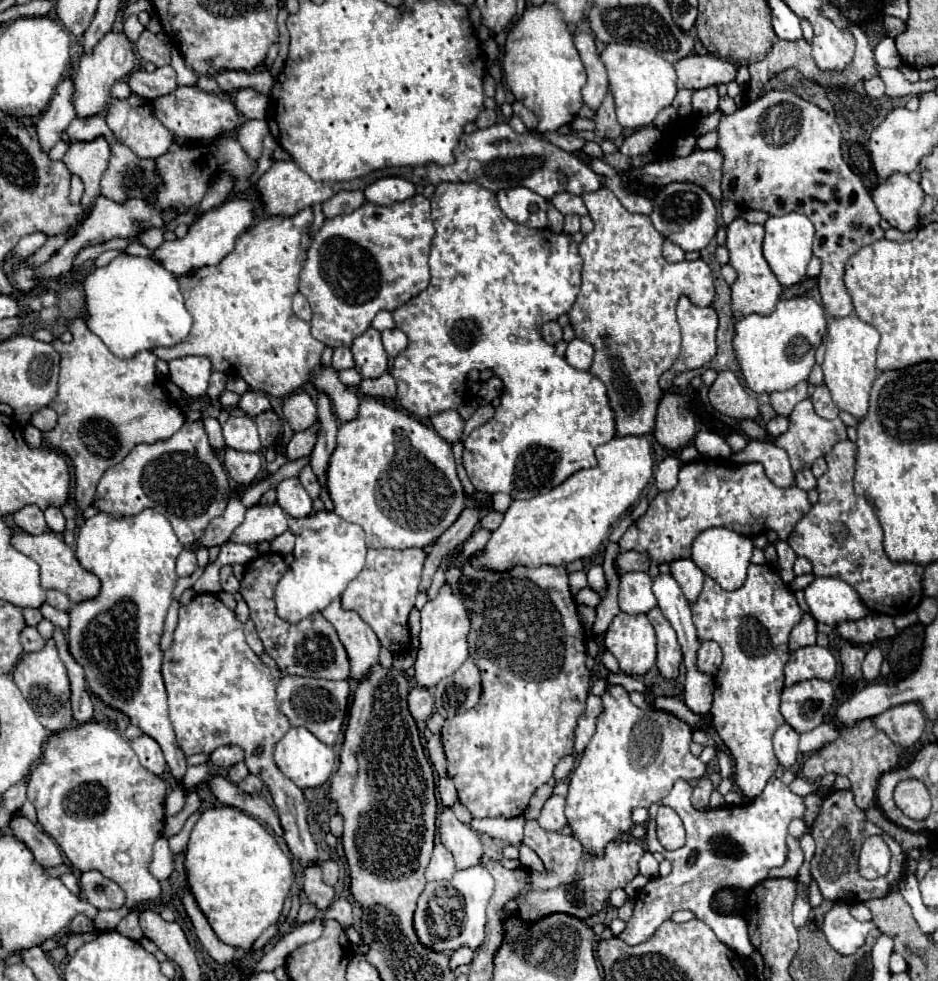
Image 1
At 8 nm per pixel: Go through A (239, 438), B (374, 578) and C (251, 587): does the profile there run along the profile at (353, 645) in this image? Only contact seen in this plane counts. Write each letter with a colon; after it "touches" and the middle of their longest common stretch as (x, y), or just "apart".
A: apart
B: touches (363, 620)
C: touches (340, 642)

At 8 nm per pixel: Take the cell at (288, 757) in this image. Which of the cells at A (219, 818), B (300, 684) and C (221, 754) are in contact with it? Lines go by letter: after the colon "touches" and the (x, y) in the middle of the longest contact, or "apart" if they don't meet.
A: apart
B: touches (314, 735)
C: apart

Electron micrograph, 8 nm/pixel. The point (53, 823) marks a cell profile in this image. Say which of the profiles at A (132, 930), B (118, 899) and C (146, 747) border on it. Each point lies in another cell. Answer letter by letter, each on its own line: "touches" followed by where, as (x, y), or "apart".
A: touches (124, 916)
B: touches (112, 881)
C: touches (140, 762)

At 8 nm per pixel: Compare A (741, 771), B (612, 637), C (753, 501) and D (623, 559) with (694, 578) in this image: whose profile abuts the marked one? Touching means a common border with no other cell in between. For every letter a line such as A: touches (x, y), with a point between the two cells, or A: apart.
A: touches (700, 590)
B: apart
C: touches (679, 557)
D: apart

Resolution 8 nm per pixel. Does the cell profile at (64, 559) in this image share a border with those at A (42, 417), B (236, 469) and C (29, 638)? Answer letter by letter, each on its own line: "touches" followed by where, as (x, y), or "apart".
A: apart
B: apart
C: apart

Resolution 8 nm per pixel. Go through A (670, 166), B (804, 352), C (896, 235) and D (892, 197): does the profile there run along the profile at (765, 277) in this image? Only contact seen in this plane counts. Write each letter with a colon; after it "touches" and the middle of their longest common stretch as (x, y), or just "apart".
A: touches (732, 221)
B: touches (759, 313)
C: apart
D: apart

